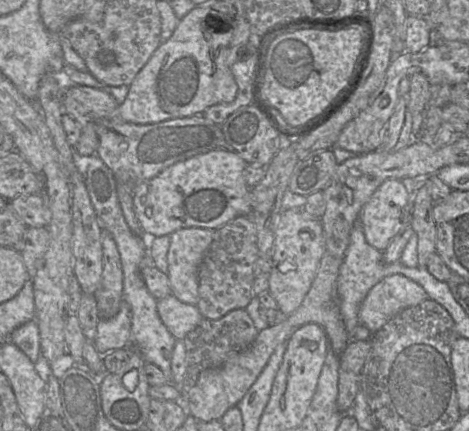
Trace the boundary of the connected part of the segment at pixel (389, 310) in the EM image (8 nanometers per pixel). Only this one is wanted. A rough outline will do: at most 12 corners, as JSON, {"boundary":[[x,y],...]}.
{"boundary":[[401,274],[387,276],[363,300],[359,324],[375,334],[426,299]]}

